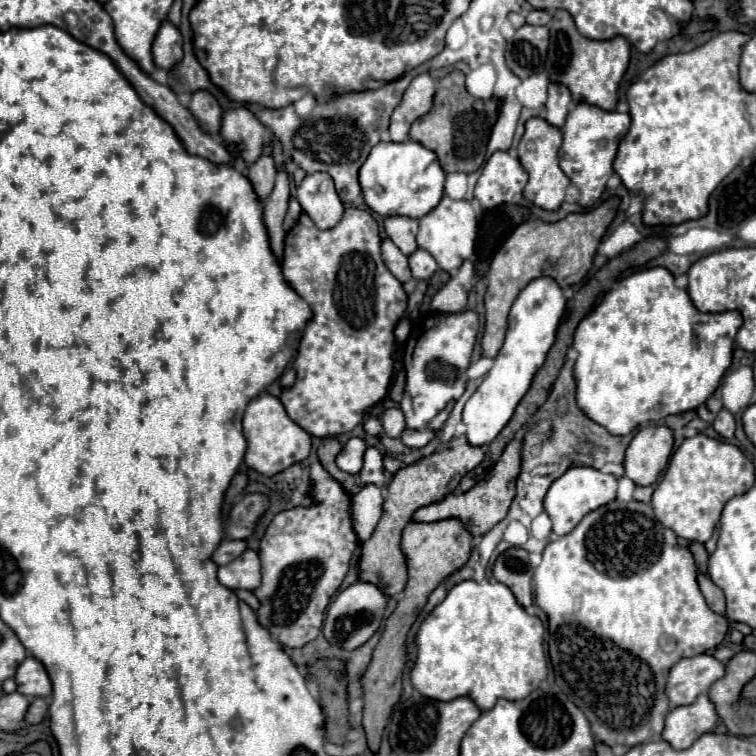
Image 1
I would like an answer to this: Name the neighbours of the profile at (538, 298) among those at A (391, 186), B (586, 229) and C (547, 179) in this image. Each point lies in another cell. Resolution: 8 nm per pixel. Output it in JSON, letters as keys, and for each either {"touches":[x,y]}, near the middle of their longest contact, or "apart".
{"A":"apart","B":{"touches":[516,298]},"C":"apart"}

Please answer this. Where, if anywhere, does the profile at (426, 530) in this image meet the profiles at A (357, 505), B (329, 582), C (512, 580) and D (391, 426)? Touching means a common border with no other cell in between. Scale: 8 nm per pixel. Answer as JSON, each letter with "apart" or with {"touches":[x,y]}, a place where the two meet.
{"A":"apart","B":"apart","C":"apart","D":"apart"}

